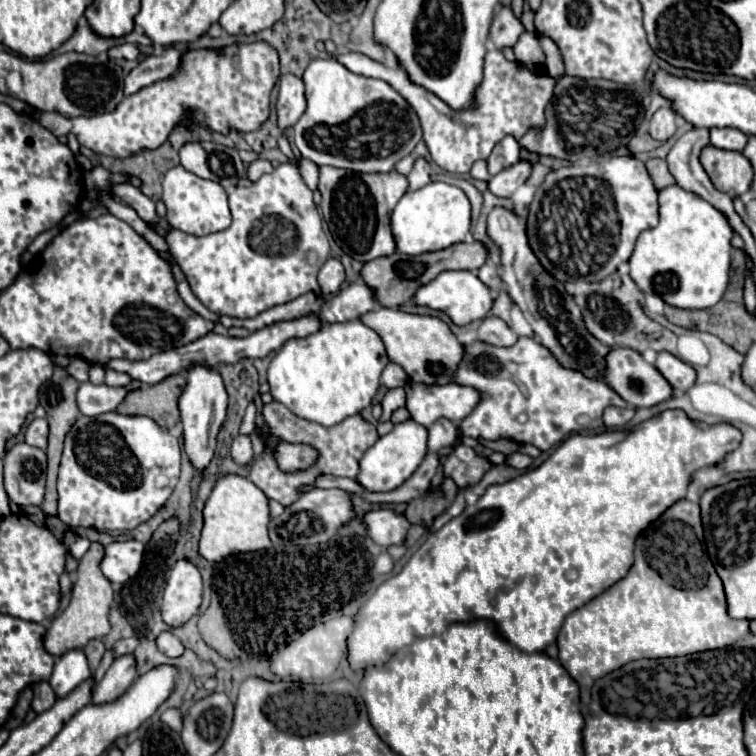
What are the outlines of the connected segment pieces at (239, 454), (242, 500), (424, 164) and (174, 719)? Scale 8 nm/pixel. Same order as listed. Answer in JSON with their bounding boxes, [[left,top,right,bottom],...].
[[230,435,254,465],[198,473,272,565],[408,157,430,191],[160,709,182,731]]

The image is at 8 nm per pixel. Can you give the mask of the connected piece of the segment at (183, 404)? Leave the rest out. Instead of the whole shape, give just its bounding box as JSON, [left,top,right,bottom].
[178,365,228,471]

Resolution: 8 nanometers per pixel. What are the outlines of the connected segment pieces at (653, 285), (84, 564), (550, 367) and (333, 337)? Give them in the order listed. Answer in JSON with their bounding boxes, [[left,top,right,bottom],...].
[[630,185,734,309],[44,543,112,657],[454,337,628,451],[268,321,388,427]]

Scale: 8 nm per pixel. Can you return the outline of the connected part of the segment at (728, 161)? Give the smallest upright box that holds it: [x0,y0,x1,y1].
[700,145,752,195]

